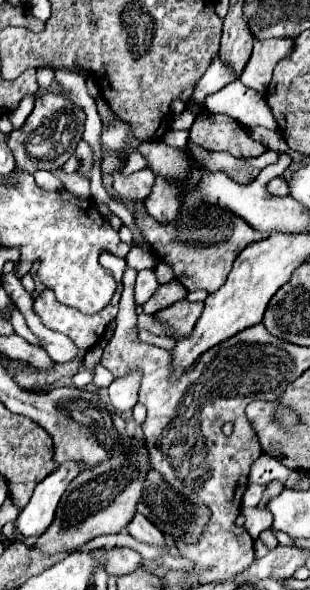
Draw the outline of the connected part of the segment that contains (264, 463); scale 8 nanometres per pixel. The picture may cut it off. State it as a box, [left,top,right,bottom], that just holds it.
[250,454,292,484]

